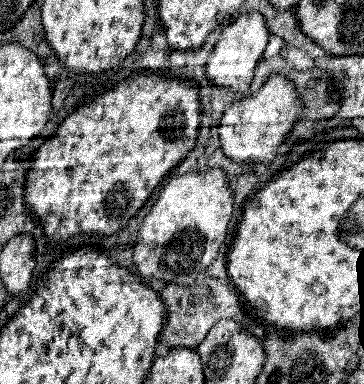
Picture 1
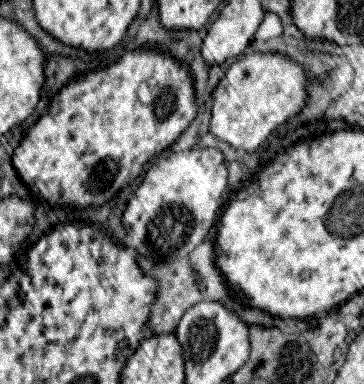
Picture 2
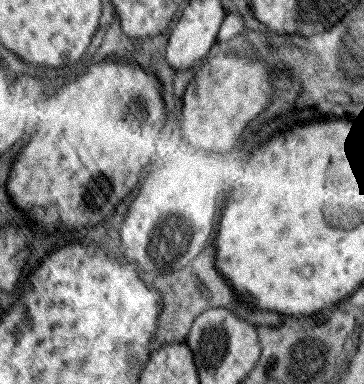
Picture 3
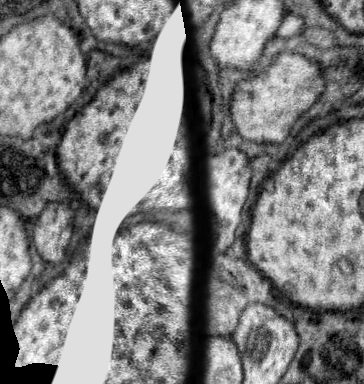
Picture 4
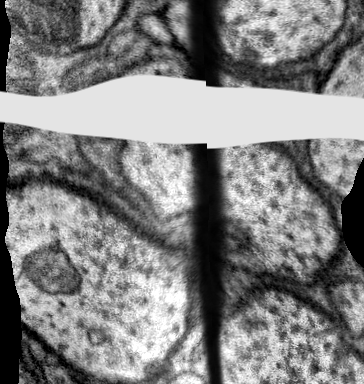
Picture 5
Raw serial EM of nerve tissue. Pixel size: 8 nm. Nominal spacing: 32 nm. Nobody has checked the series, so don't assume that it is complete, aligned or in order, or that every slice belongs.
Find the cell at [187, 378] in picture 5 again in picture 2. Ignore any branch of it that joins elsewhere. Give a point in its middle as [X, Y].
[215, 343]

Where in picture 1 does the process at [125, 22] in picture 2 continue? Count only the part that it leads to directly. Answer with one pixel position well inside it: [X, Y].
[94, 15]

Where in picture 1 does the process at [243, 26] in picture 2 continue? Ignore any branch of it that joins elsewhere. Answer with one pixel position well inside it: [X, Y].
[240, 48]

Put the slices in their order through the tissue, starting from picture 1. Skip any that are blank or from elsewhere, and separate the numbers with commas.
1, 4, 5, 3, 2

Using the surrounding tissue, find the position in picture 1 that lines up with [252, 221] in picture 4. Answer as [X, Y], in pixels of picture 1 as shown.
[237, 238]

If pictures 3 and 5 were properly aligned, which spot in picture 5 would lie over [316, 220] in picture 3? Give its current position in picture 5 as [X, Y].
[84, 289]

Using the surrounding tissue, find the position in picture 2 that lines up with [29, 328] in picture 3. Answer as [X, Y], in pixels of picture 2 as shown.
[20, 304]

